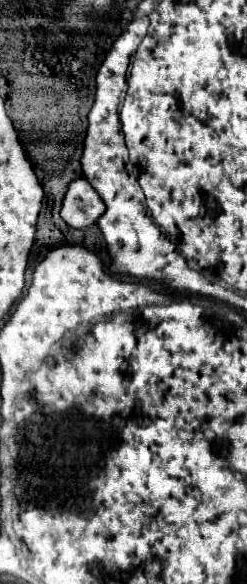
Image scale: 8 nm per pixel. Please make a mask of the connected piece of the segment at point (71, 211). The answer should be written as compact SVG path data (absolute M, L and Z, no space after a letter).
M74 179L68 185L68 191L62 201L62 219L74 227L84 229L96 223L96 219L106 211L104 201L96 193L96 189L86 179Z

